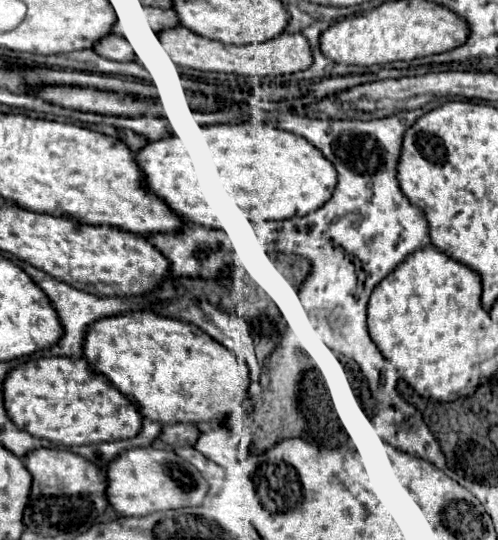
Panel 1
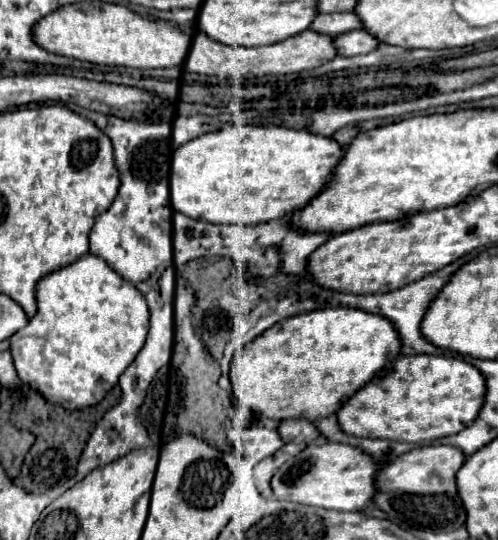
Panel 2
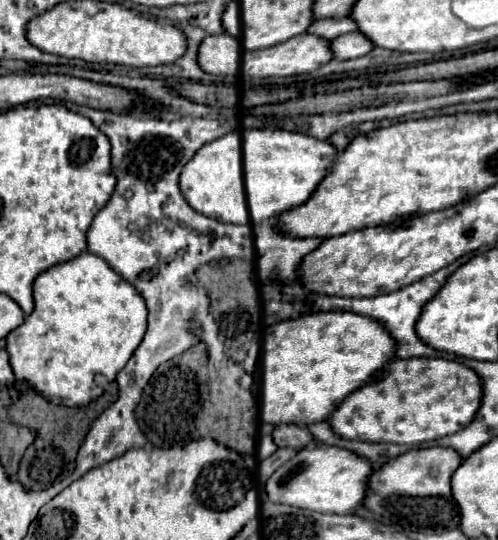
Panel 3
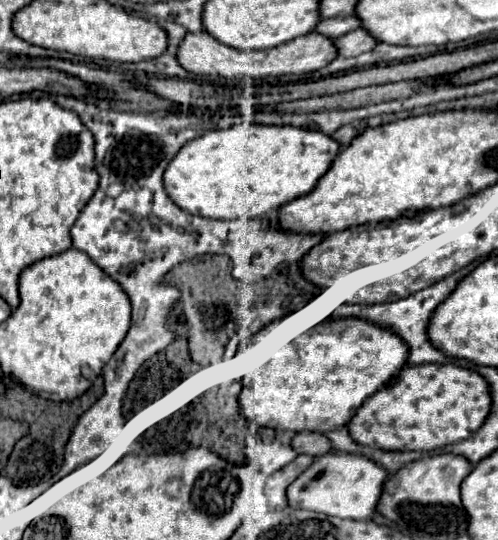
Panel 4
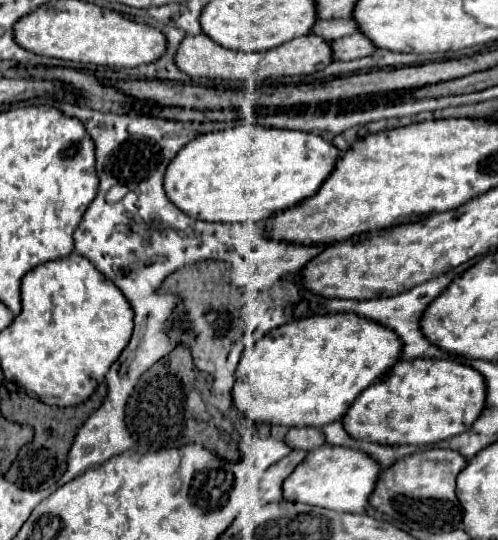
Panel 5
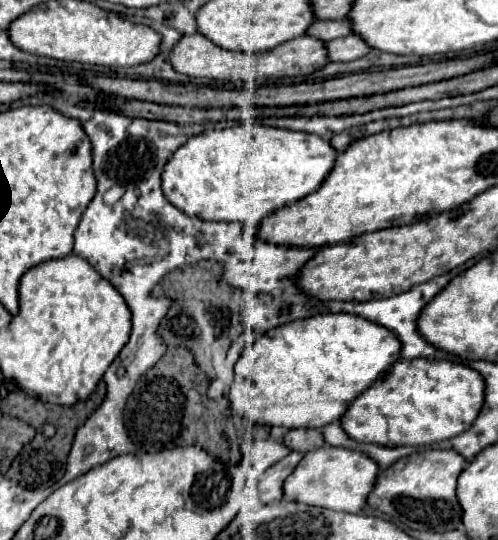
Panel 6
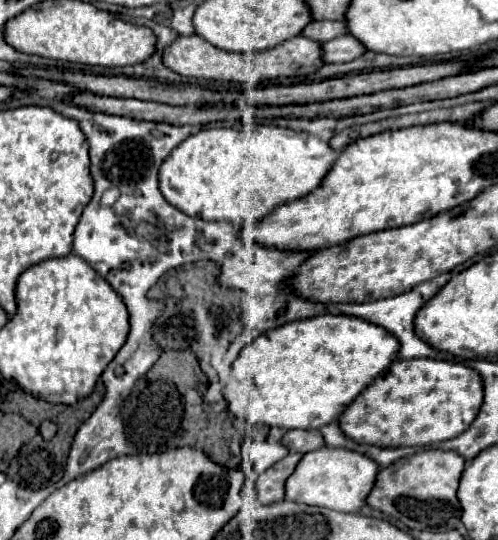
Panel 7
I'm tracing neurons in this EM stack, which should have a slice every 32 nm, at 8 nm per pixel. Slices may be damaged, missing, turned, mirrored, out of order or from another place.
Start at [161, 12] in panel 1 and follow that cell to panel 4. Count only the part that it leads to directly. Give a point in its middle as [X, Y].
[334, 28]

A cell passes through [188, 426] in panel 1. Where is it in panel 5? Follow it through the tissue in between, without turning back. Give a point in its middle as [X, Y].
[302, 439]

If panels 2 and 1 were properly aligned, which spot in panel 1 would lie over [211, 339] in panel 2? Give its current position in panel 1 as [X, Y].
[269, 345]

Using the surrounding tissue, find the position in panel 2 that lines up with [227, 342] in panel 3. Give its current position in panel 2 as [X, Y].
[204, 341]

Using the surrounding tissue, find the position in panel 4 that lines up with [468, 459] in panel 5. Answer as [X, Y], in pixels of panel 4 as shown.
[472, 466]

